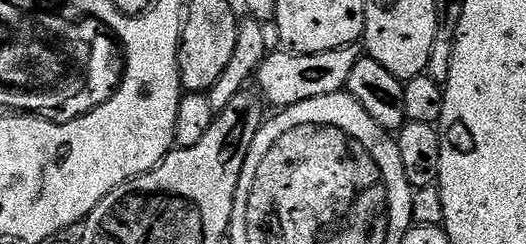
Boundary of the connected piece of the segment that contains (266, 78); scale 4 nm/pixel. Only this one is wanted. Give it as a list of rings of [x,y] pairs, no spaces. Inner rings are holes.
[[[351,45],[331,52],[314,54],[294,54],[284,48],[278,49],[278,54],[270,52],[265,55],[263,64],[257,69],[256,89],[270,107],[277,106],[273,108],[294,106],[303,100],[315,100],[319,96],[342,93],[349,85],[351,68],[355,68],[357,63],[359,57],[357,49],[356,45]]]

